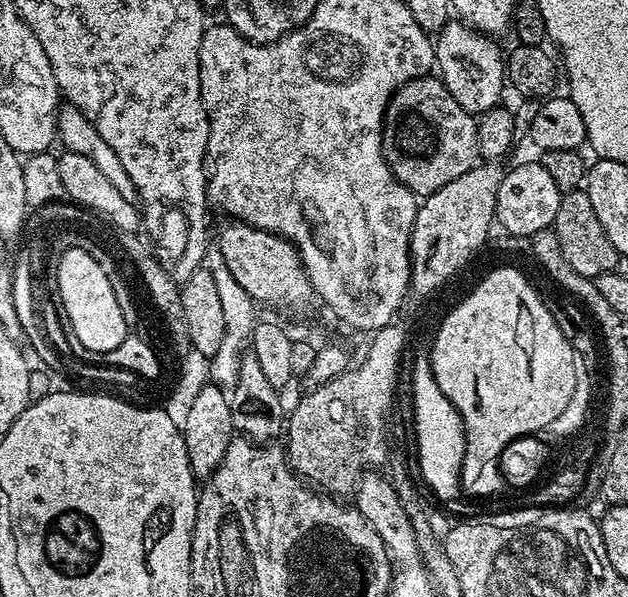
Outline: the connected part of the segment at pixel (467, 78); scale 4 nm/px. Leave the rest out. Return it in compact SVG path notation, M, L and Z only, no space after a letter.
M452 19L437 34L434 44L438 75L463 110L479 115L501 102L502 91L506 89L506 61L493 38Z

